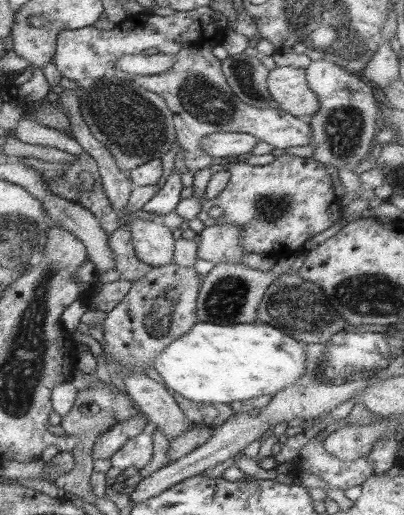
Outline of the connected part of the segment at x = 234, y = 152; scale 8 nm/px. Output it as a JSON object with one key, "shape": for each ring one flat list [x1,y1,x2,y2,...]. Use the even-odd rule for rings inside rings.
{"shape":[[212,133,202,139,202,151,208,151,212,157,244,157,260,141,244,133]]}

